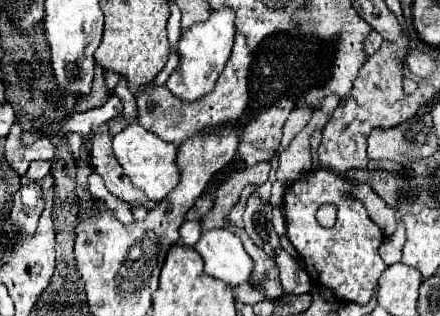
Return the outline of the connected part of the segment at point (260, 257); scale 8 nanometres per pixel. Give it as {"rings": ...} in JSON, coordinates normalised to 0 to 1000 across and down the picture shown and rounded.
{"rings":[[[511,690],[511,709],[507,709],[507,722],[516,722],[520,734],[534,734],[534,741],[543,741],[543,753],[552,759],[552,778],[557,778],[557,791],[561,791],[561,804],[570,810],[570,823],[575,823],[575,880],[580,886],[589,886],[589,880],[598,880],[602,873],[602,861],[611,854],[611,848],[620,848],[625,842],[625,829],[593,791],[593,785],[584,785],[580,772],[575,772],[575,759],[561,747],[561,734],[552,734],[552,728],[539,728],[525,703],[520,703],[520,690]]]}

